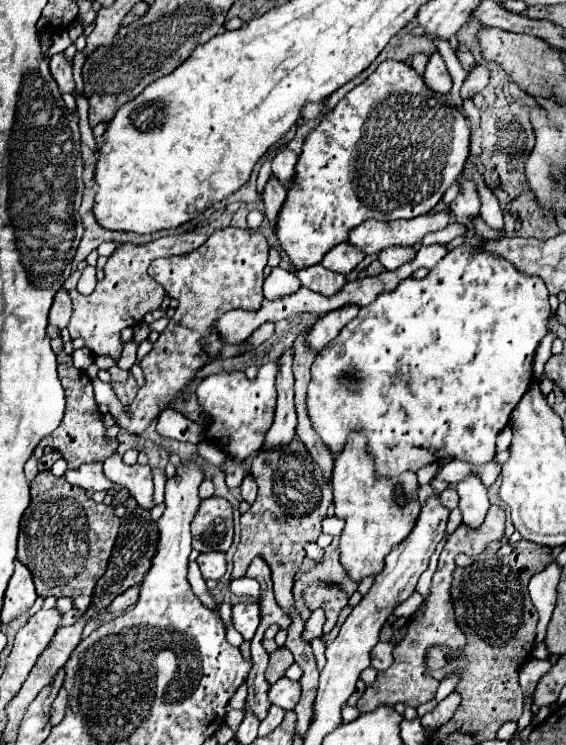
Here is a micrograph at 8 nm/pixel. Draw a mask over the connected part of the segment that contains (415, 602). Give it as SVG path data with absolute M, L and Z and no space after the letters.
M416 591L412 597L409 597L406 601L402 602L394 610L395 617L411 617L412 614L418 609L421 603L424 601L424 597Z

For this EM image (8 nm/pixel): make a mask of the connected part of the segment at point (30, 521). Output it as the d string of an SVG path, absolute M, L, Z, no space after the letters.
M40 471L30 487L32 501L20 525L18 561L30 569L38 595L66 595L74 599L78 609L86 611L96 581L108 567L120 519L110 505L96 503L86 497L84 489L64 483L62 477L54 477L50 471Z

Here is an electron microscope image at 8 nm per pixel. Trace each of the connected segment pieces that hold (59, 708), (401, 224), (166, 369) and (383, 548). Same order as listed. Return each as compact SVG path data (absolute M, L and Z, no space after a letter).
M62 687L62 689L58 691L58 697L56 697L54 703L52 703L52 717L50 717L50 723L52 723L52 725L60 723L60 719L64 717L64 709L66 709L66 689Z
M448 213L438 215L420 215L414 219L398 219L398 221L364 221L354 227L348 235L348 243L358 247L362 253L378 253L392 245L414 245L422 241L422 237L430 231L440 231L448 225Z
M226 227L214 231L204 245L186 257L156 259L150 265L150 275L164 287L168 297L178 301L178 307L168 327L154 343L152 351L140 361L146 383L138 389L134 403L126 405L122 415L114 415L120 427L132 435L140 435L152 423L152 419L160 415L162 405L166 409L172 401L178 399L198 369L220 357L220 349L226 345L226 341L218 335L214 323L218 321L220 313L232 309L258 311L262 307L262 269L266 267L268 251L270 247L264 235L248 229Z
M360 433L350 435L344 451L334 461L332 471L334 507L336 515L346 521L340 535L340 563L352 581L360 583L366 577L376 577L384 569L384 557L412 533L412 519L418 521L418 481L416 473L408 471L398 477L378 479L370 455L366 453L366 437Z

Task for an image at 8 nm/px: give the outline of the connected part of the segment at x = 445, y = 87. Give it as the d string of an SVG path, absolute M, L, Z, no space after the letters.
M436 51L428 65L426 65L426 73L424 73L424 83L432 89L432 91L438 91L438 93L448 93L452 89L452 77L444 65L444 59L442 55Z

